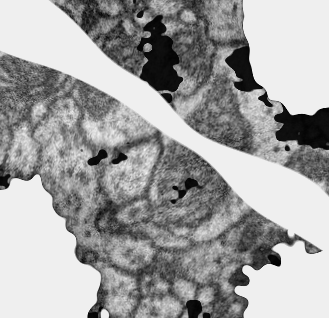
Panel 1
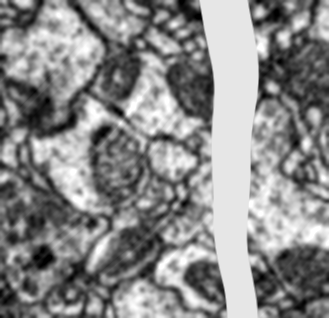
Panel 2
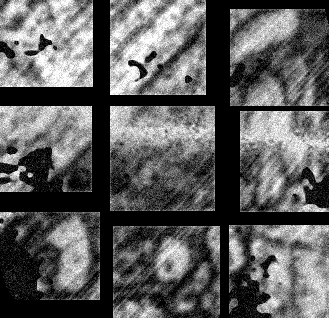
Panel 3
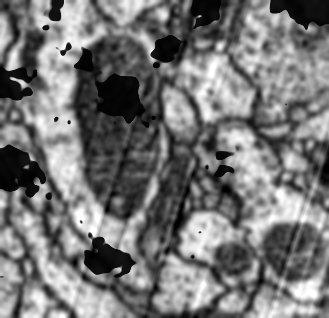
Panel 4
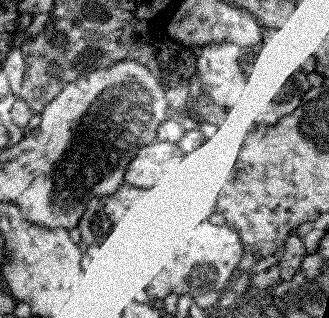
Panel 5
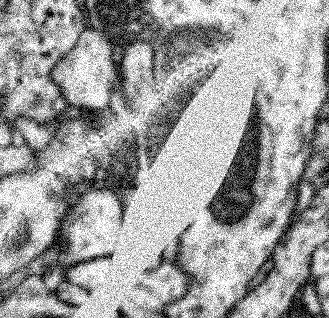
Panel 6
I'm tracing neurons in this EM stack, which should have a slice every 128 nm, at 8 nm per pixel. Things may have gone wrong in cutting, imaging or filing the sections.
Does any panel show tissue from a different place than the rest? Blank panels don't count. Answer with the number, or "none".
3

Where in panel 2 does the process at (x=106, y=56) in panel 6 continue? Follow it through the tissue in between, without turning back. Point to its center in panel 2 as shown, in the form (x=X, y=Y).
(x=155, y=97)

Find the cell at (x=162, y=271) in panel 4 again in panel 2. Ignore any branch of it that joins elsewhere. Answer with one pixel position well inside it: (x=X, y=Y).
(x=142, y=307)

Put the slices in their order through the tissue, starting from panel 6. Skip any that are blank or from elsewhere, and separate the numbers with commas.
6, 4, 5, 1, 2

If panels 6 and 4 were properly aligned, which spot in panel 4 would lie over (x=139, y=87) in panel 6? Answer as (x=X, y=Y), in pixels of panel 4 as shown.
(x=177, y=101)

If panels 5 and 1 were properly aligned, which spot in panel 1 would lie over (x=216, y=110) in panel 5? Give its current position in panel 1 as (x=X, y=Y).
(x=108, y=248)

